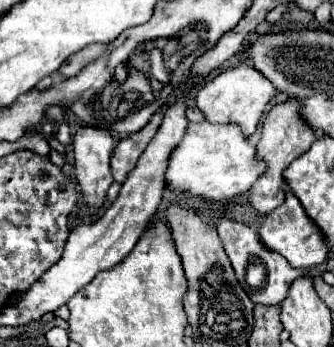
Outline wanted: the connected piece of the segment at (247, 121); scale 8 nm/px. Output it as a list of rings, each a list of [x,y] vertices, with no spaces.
[[[236,66],[230,70],[220,72],[208,84],[198,88],[196,92],[196,106],[202,110],[208,122],[212,124],[228,124],[234,122],[242,126],[246,136],[252,136],[258,128],[262,112],[266,104],[276,96],[276,88],[270,80],[262,76],[254,66]]]

